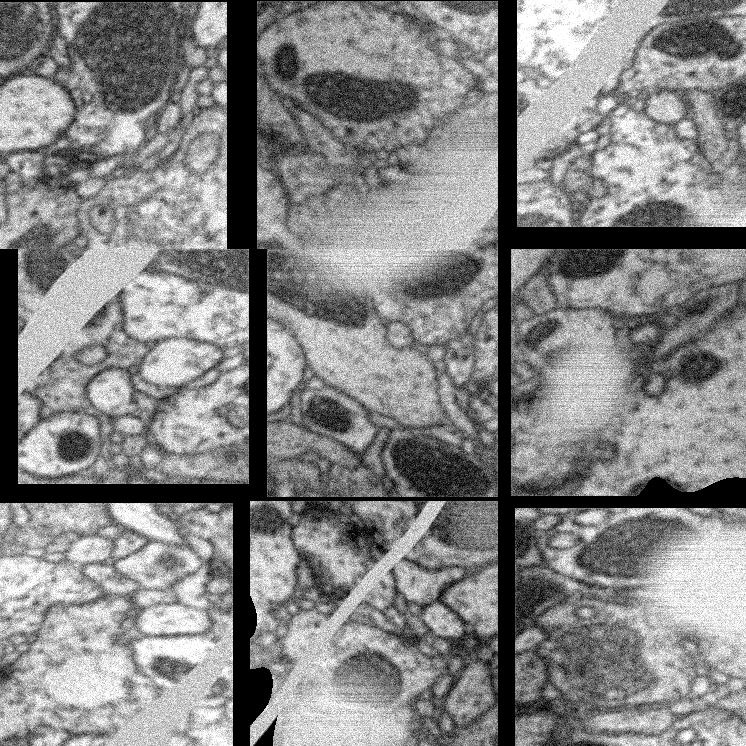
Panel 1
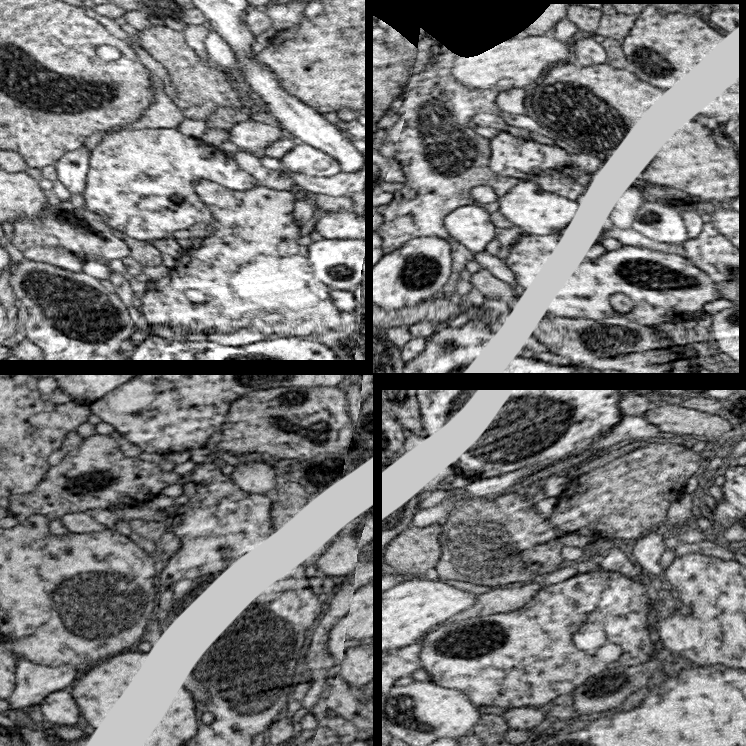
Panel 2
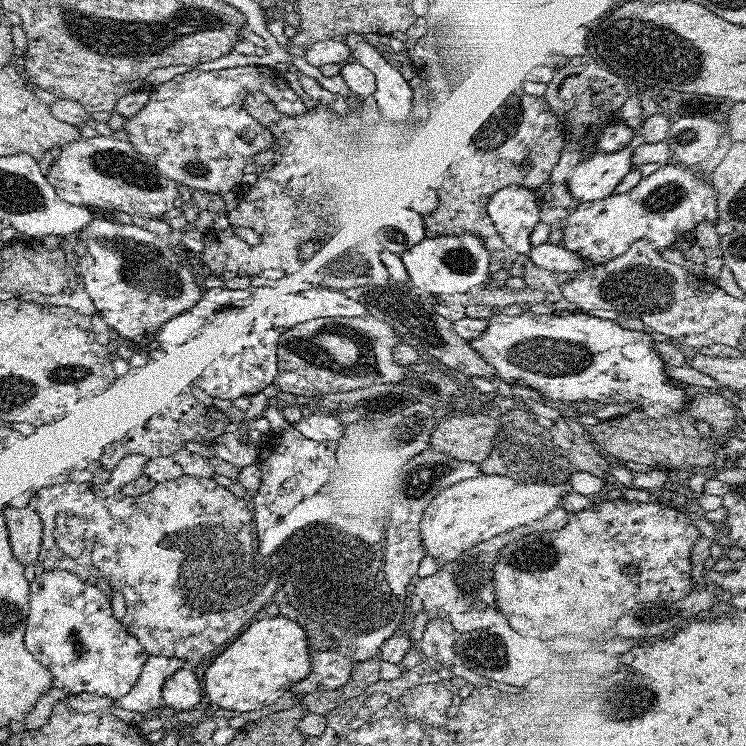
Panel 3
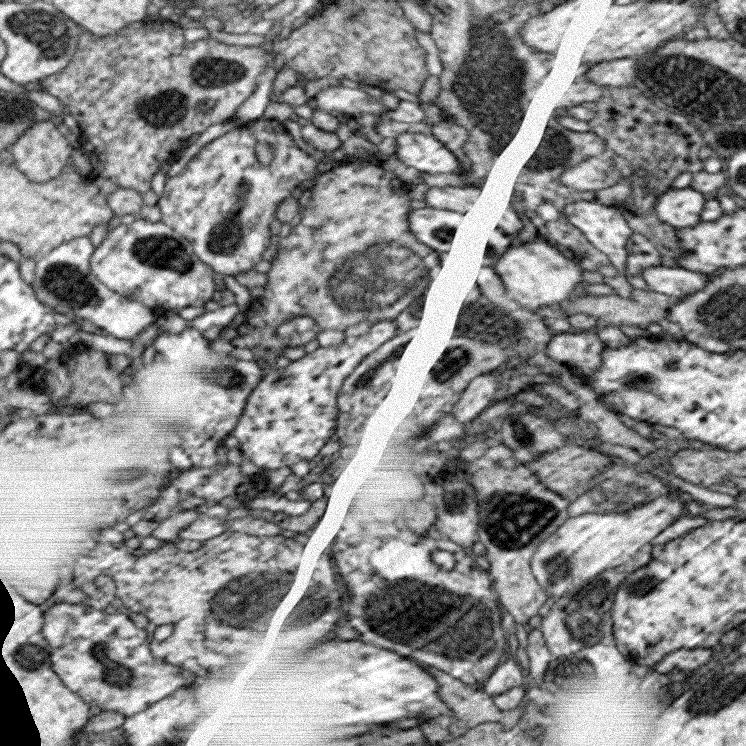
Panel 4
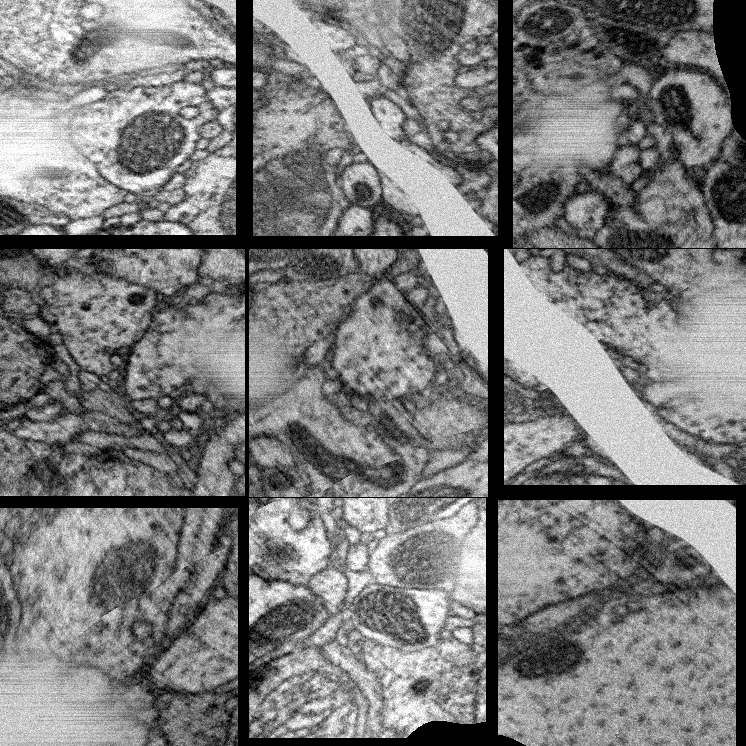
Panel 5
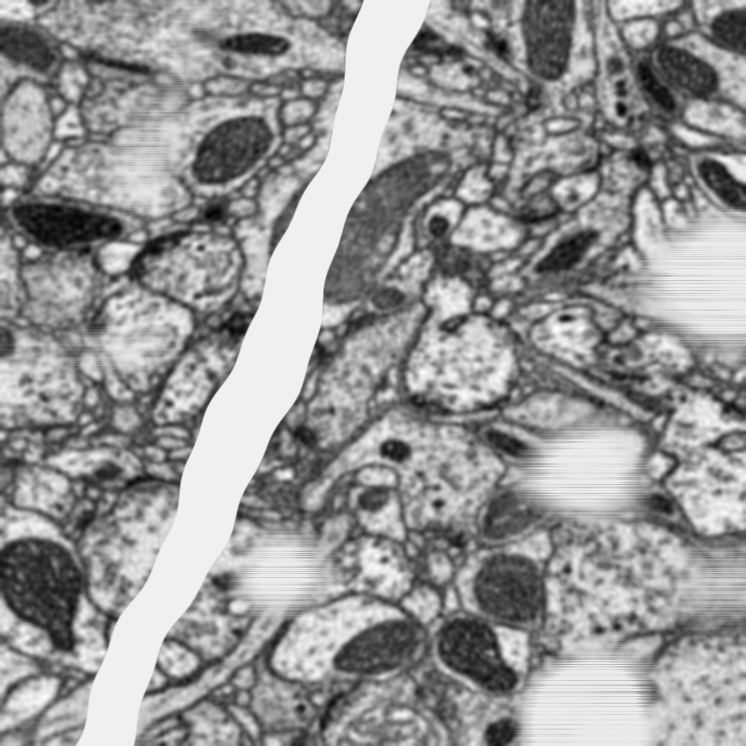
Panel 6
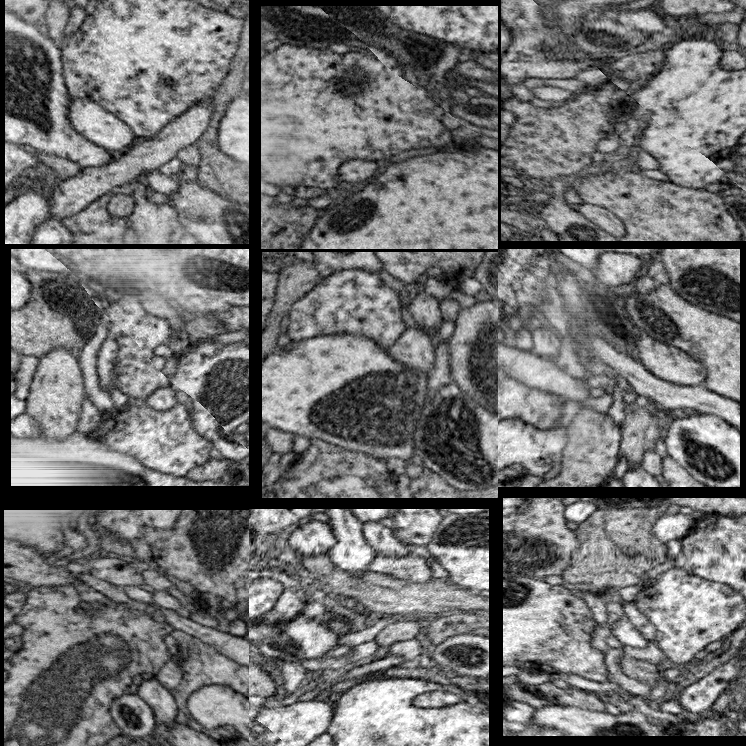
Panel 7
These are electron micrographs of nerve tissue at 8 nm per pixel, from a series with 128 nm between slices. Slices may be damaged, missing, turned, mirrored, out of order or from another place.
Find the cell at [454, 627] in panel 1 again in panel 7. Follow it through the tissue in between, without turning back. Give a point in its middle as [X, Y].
[97, 125]

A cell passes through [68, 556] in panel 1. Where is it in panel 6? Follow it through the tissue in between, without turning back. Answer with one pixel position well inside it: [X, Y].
[451, 75]

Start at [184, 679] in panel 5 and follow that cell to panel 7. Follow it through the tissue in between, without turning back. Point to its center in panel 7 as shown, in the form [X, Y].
[341, 390]

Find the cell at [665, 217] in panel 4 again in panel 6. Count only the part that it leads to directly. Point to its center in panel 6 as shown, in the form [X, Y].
[648, 232]

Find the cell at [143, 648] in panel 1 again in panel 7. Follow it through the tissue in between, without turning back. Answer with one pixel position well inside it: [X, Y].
[132, 715]

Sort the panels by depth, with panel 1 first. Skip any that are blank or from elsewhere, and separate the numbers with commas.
1, 2, 3, 4, 5, 6, 7

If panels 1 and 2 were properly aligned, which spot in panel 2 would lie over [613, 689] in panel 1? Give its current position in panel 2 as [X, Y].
[486, 571]

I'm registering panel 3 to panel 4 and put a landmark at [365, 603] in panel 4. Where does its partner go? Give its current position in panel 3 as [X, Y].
[275, 560]

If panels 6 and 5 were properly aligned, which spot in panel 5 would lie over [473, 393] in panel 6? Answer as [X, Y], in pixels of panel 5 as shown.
[390, 387]

